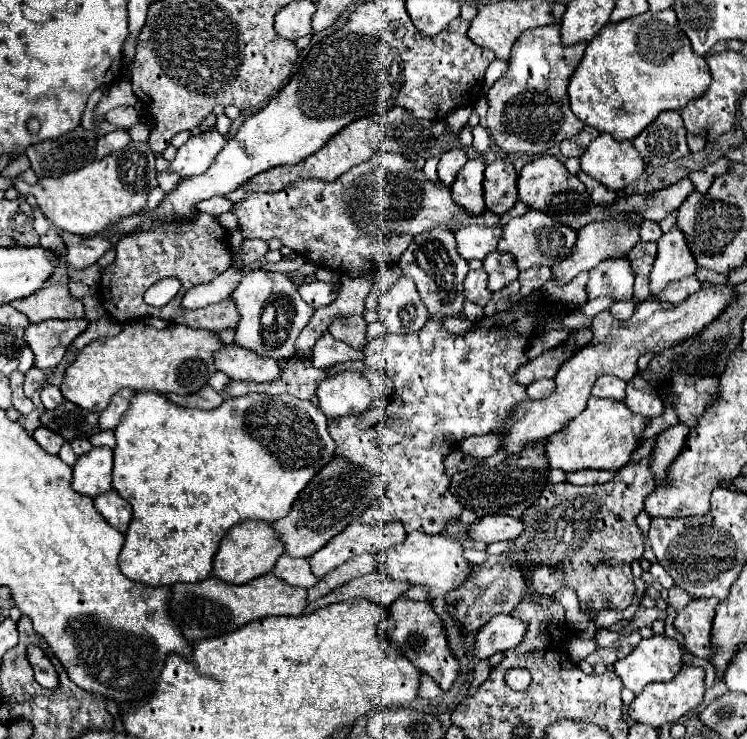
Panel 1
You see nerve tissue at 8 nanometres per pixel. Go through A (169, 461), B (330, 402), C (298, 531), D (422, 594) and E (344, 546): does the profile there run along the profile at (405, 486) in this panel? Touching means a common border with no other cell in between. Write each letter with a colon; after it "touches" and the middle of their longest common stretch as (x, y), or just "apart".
A: touches (331, 437)
B: touches (346, 416)
C: touches (368, 469)
D: apart
E: touches (385, 523)

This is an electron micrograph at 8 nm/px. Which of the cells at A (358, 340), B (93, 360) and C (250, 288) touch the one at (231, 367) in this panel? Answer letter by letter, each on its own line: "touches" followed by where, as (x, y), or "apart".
A: apart
B: touches (212, 357)
C: touches (254, 351)

